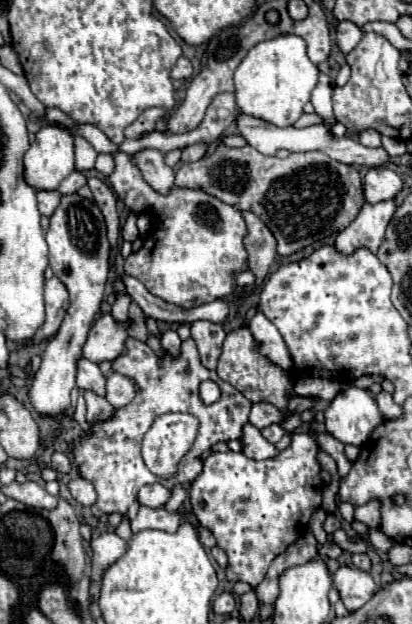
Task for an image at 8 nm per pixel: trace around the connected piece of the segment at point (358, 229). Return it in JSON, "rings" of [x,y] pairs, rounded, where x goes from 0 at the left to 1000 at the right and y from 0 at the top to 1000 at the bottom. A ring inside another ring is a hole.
{"rings":[[[925,322],[915,329],[886,325],[867,351],[818,377],[813,399],[828,409],[852,409],[876,396],[896,399],[900,405],[915,405],[920,393],[934,383],[934,367],[954,341],[959,322]]]}

